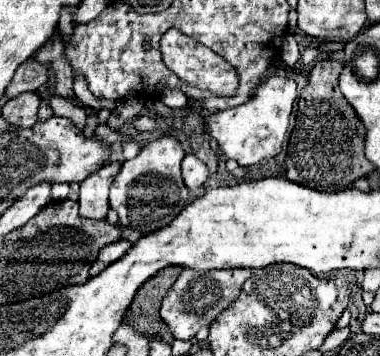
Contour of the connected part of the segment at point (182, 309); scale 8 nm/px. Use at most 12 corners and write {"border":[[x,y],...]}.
{"border":[[185,268],[159,314],[191,340],[239,296],[247,268]]}

